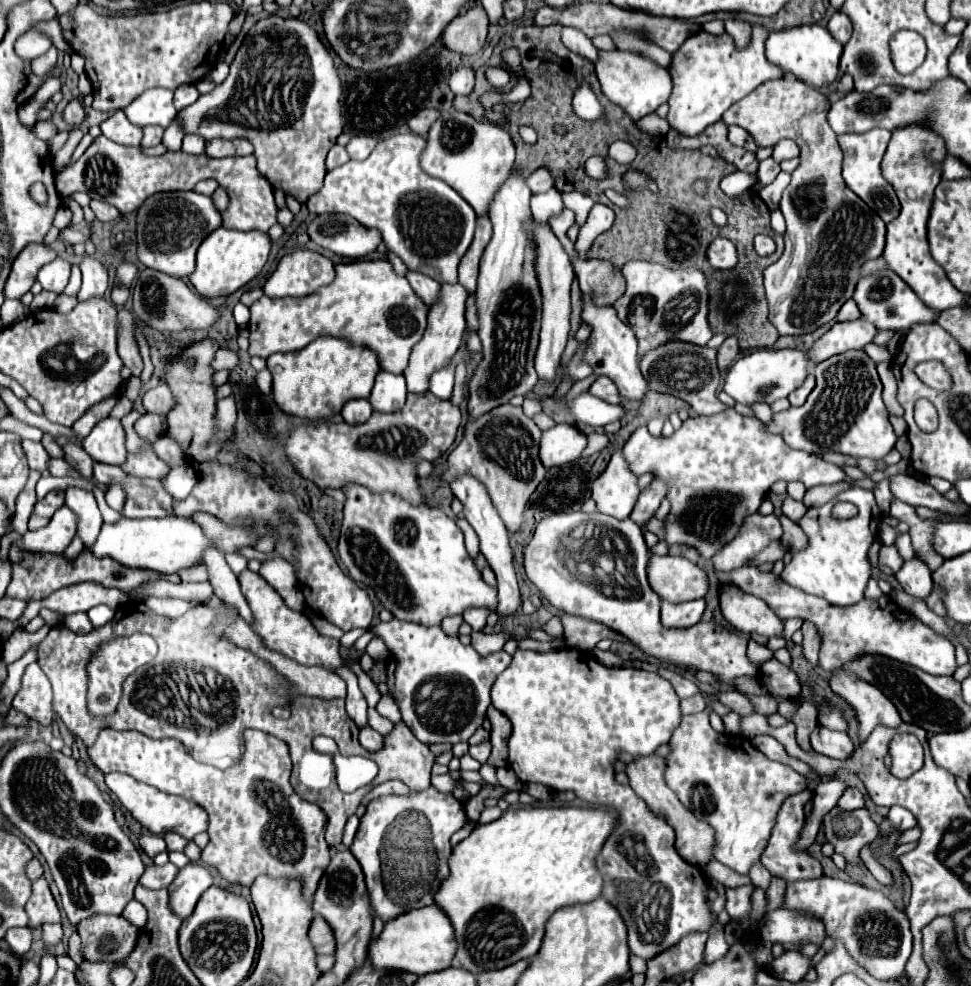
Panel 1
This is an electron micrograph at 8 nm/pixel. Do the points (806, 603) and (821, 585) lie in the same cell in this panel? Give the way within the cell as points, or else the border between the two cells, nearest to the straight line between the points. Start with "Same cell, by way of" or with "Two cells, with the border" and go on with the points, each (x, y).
Two cells, with the border (782, 581), (792, 586), (797, 586), (804, 590), (804, 592), (808, 592), (808, 594), (824, 598), (824, 600), (836, 606), (849, 606), (857, 602)

